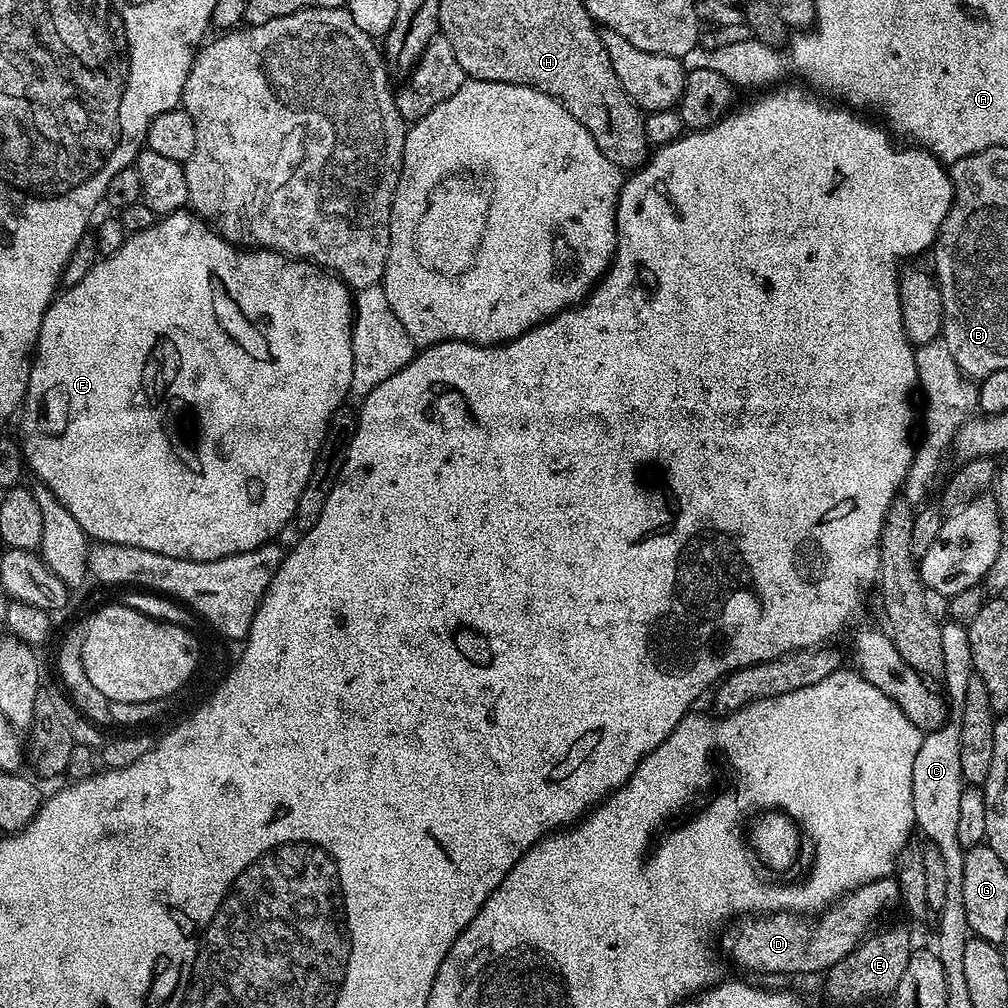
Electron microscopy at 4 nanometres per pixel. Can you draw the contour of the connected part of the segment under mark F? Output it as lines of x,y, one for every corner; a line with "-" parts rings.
181,210
172,212
169,216
162,216
155,224
151,224
146,230
133,232
125,239
124,244
114,254
97,259
95,266
74,286
64,288
46,310
42,318
42,326
38,330
38,338
34,355
32,357
32,369
30,370
30,382
28,393
24,396
22,415
20,420
20,434
18,441
23,452
23,461
29,473
33,472
35,479
45,484
54,492
62,506
74,516
75,521
81,526
86,536
93,541
102,544
117,544
118,546
138,546
142,550
154,550
154,554
166,554
170,558
186,558
187,560
217,560
234,554
252,552
261,548
263,544
275,541
276,535
287,524
293,523
298,506
298,498
302,498
302,490
312,473
312,467
316,461
316,455
326,443
328,426
332,423
332,415
349,399
352,386
352,371
354,370
354,354
352,353
352,317
354,315
354,296
347,284
339,276
320,267
319,264
310,264
306,260
297,260
291,256
283,256
281,252
269,252
267,250
245,250
237,245
223,240
215,228
204,223
195,212

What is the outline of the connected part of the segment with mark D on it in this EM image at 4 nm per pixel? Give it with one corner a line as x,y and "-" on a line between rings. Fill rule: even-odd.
884,876
869,884
863,884
855,891
836,901
831,908
819,913
815,918
808,919
800,914
760,914
755,918
744,918
739,921
736,932
725,938
724,944
736,964
742,964
752,972
820,972
827,973
846,954
850,954
861,944
865,936
873,931
876,919
887,908
900,904
900,887
892,876

